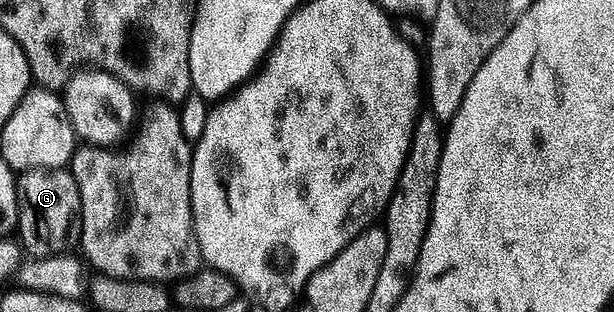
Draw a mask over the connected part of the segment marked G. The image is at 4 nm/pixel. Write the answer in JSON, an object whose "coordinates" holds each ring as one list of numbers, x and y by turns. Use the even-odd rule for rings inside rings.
{"coordinates":[[67,169,30,171,18,179,19,231,18,236,31,259,48,259,67,251,72,226,82,213,79,184],[66,248,66,249,65,249]]}

